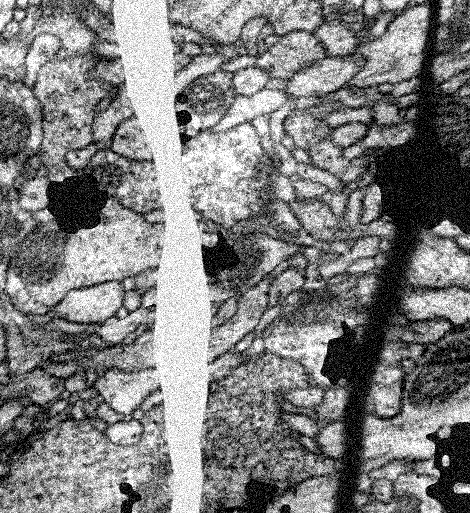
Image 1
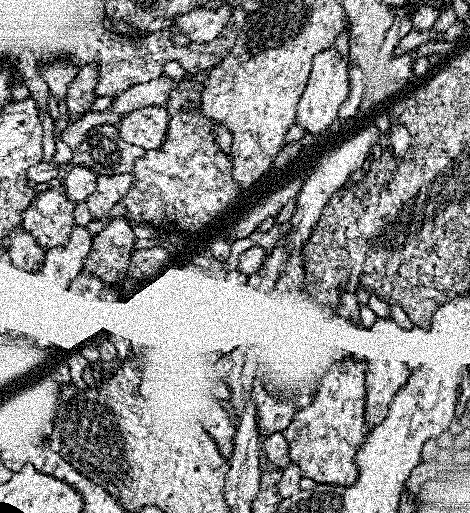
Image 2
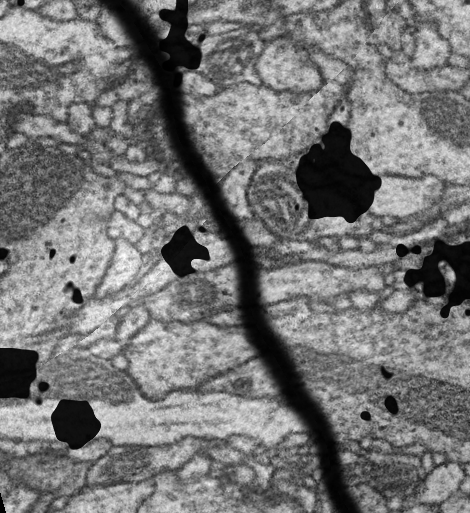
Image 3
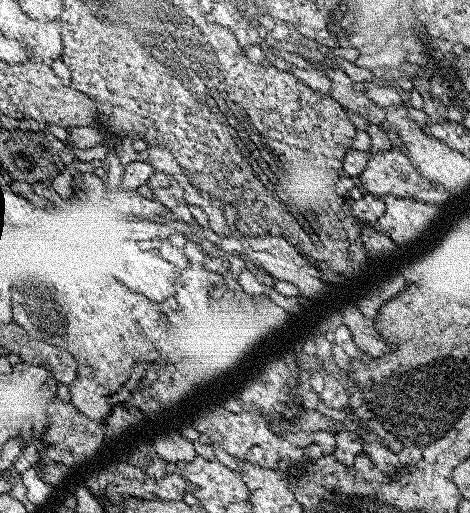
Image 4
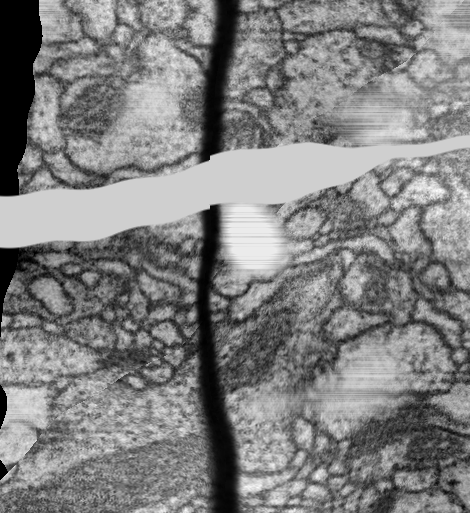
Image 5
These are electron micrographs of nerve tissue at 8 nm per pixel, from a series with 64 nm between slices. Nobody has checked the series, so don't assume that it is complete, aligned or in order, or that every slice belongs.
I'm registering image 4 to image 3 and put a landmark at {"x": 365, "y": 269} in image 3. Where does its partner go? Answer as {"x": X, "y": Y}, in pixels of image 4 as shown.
{"x": 183, "y": 213}

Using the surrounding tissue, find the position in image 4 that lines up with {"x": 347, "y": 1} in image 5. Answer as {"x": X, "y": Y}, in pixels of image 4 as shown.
{"x": 248, "y": 455}

